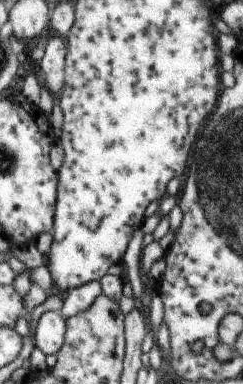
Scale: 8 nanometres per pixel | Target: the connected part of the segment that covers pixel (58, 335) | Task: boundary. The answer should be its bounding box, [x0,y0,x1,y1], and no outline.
[31,311,64,356]

